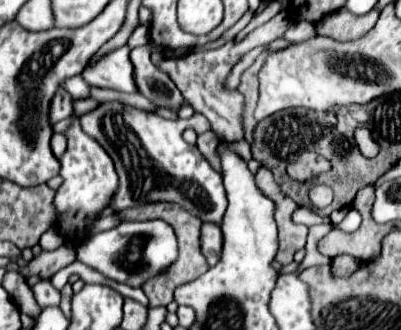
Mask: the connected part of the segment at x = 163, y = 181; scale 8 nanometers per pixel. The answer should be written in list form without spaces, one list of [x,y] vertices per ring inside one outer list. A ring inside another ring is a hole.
[[[109,101],[99,105],[95,111],[81,115],[79,123],[85,133],[93,133],[93,139],[103,145],[103,149],[115,163],[119,175],[119,189],[111,199],[113,211],[139,207],[147,201],[169,201],[185,207],[185,211],[191,211],[201,221],[221,225],[221,219],[227,209],[223,179],[197,151],[197,147],[185,143],[181,137],[181,133],[187,128],[194,129],[197,134],[210,130],[211,125],[204,115],[196,112],[188,119],[166,119],[151,111],[121,105],[119,101]],[[105,117],[107,131],[103,127]]]

